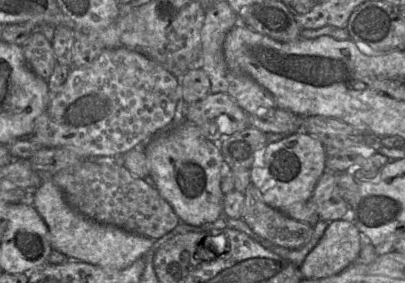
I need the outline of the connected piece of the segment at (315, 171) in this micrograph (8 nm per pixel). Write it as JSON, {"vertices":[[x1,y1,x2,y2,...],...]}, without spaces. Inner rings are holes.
{"vertices":[[300,130,279,141,268,143,250,169,251,184,261,193,264,202,297,221,314,226,320,219,313,202,313,193,326,171,326,150,316,137]]}

